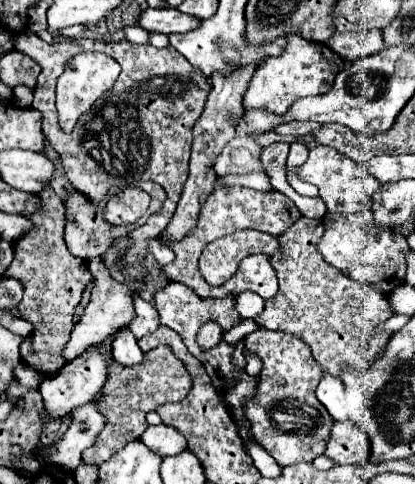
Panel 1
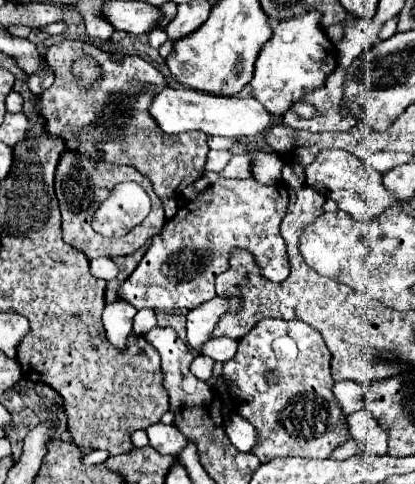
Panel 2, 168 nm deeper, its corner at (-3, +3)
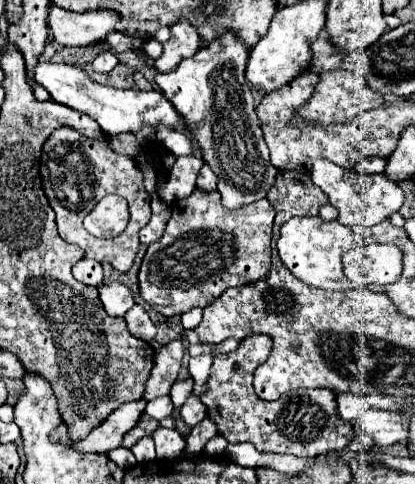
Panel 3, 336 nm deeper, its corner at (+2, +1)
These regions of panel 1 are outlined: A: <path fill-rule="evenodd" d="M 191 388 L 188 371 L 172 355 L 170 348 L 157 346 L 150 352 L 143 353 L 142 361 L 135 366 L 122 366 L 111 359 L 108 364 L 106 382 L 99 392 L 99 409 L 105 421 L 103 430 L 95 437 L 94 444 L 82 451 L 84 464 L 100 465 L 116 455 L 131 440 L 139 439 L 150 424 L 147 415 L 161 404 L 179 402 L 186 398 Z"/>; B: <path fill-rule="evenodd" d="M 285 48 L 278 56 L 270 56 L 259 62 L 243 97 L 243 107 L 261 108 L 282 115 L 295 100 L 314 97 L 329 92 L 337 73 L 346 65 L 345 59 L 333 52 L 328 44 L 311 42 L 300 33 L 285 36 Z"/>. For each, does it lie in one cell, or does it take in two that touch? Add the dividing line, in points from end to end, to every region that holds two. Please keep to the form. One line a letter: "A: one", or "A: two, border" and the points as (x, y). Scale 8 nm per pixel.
A: one
B: one

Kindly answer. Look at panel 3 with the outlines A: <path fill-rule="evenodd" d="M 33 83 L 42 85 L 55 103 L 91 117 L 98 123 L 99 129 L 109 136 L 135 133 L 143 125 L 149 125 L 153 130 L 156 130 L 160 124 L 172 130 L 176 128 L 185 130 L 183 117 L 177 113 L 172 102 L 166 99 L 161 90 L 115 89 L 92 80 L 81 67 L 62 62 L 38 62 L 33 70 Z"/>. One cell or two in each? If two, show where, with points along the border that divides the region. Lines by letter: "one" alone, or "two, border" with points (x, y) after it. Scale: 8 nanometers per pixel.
A: one

